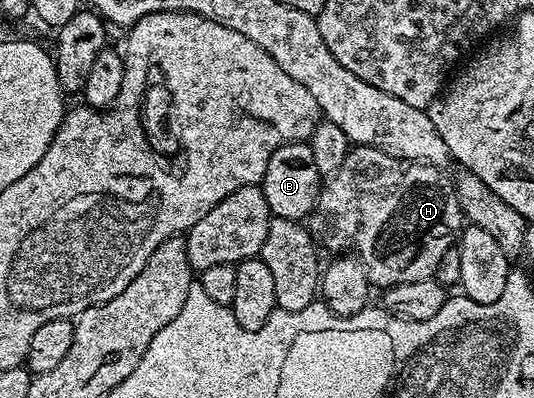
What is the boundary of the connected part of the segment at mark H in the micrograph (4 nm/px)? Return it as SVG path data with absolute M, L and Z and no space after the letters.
M353 146L338 173L323 180L316 207L308 216L306 226L323 250L325 247L328 251L336 251L332 253L353 251L366 269L373 288L387 289L410 281L431 279L436 274L438 261L453 250L466 223L453 180L444 174L441 168L431 167L428 163L390 157L373 147Z

